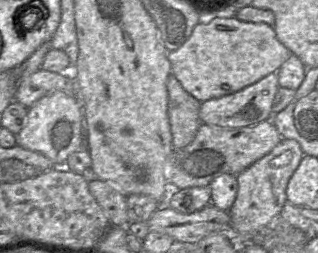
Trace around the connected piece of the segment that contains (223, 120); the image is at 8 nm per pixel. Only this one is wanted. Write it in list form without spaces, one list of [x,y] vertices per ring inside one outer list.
[[[273,72],[238,92],[202,102],[199,109],[200,121],[224,128],[240,128],[272,120],[272,104],[278,89],[278,73]]]

